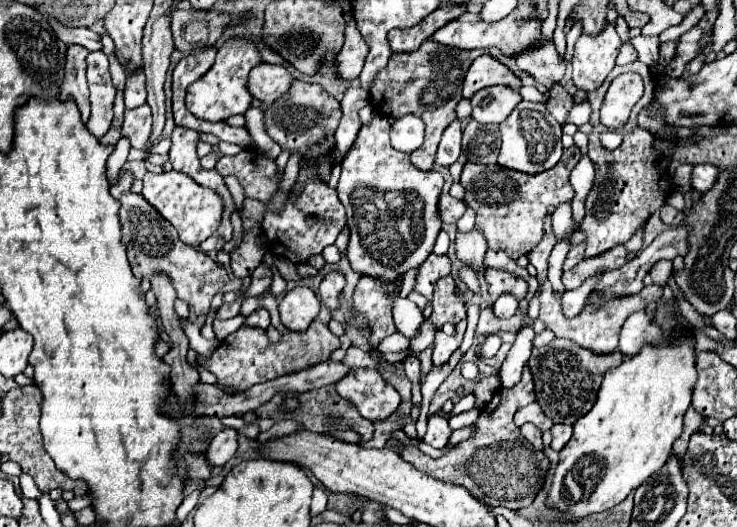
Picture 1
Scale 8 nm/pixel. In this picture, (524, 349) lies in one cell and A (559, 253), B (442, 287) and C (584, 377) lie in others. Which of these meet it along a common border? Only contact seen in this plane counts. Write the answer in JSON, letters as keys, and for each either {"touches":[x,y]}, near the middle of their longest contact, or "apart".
{"A":"apart","B":"apart","C":{"touches":[530,357]}}

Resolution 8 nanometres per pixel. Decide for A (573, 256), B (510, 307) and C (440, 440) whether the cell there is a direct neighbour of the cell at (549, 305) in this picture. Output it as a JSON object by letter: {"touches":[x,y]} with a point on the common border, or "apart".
{"A":"apart","B":"apart","C":"apart"}

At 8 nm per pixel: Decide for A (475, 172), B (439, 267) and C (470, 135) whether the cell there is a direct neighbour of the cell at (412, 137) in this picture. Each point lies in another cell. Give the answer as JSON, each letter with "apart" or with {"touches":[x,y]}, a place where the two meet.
{"A":"apart","B":"apart","C":"apart"}

